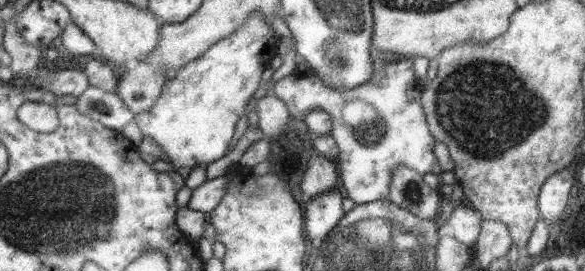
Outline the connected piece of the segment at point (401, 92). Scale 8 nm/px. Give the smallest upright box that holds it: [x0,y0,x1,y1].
[272,55,440,204]

